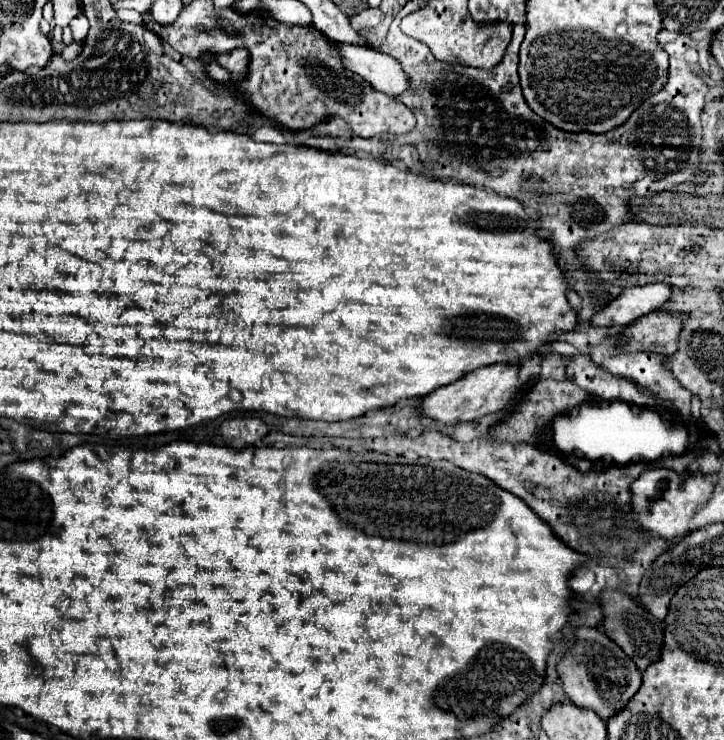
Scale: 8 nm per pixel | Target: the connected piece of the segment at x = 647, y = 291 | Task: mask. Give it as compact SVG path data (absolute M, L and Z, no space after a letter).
M650 283L640 287L628 287L620 297L610 301L604 311L592 317L592 325L602 327L620 327L630 325L646 313L660 309L674 293L674 287L668 283Z

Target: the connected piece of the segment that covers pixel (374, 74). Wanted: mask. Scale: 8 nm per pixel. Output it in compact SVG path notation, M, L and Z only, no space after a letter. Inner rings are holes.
M340 45L344 67L358 73L364 81L368 81L374 89L388 93L390 97L400 97L410 89L410 77L404 73L400 61L390 55L360 47L360 45Z

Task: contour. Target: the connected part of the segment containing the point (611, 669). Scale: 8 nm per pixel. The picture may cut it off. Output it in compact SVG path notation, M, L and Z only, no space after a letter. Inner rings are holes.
M580 627L576 631L576 643L558 663L558 673L568 699L582 709L592 709L602 721L620 713L642 687L642 673L634 661L630 661L630 657L604 631L592 627Z

